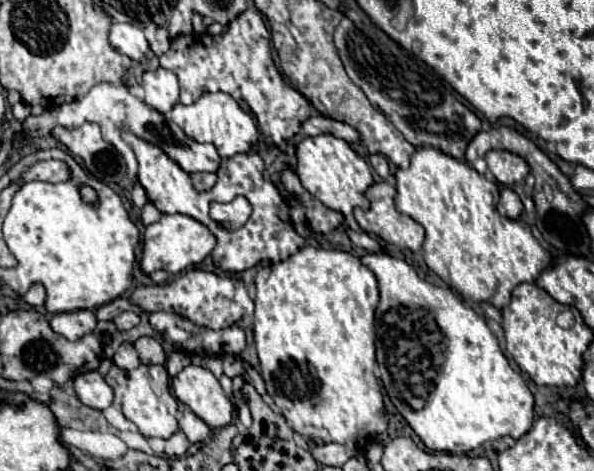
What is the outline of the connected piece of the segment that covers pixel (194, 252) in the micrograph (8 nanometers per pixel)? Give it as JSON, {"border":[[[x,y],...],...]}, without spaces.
{"border":[[[163,214],[159,222],[145,228],[143,236],[145,242],[143,242],[141,270],[145,274],[151,274],[153,270],[161,270],[161,268],[165,268],[165,272],[179,274],[181,270],[199,264],[215,248],[215,236],[209,232],[209,228],[185,214]]]}

